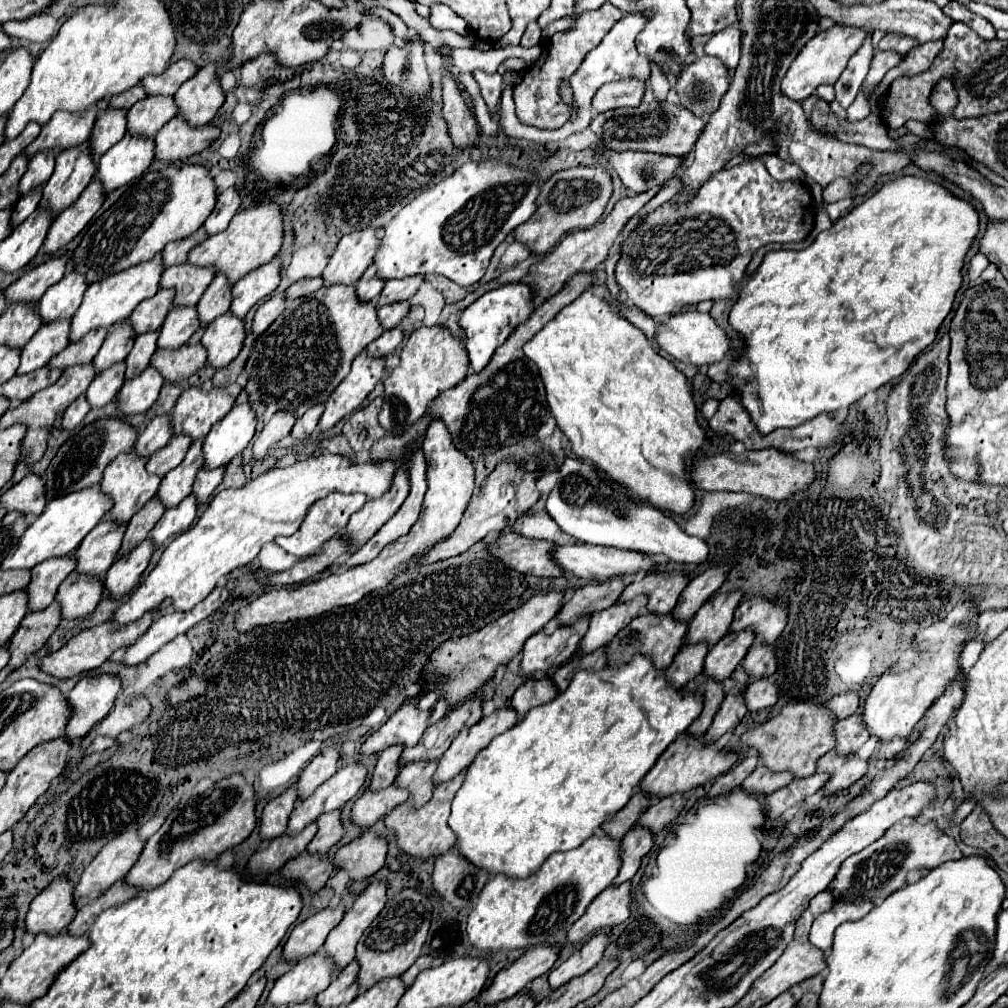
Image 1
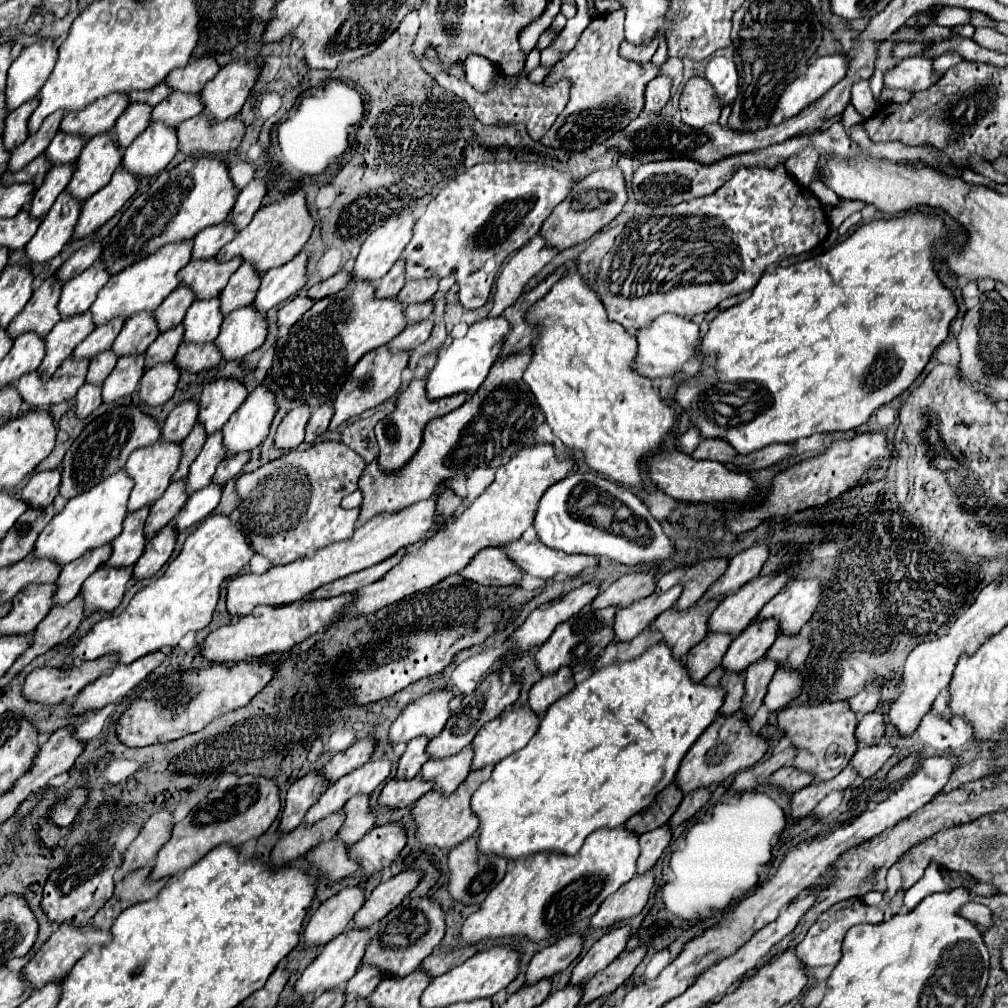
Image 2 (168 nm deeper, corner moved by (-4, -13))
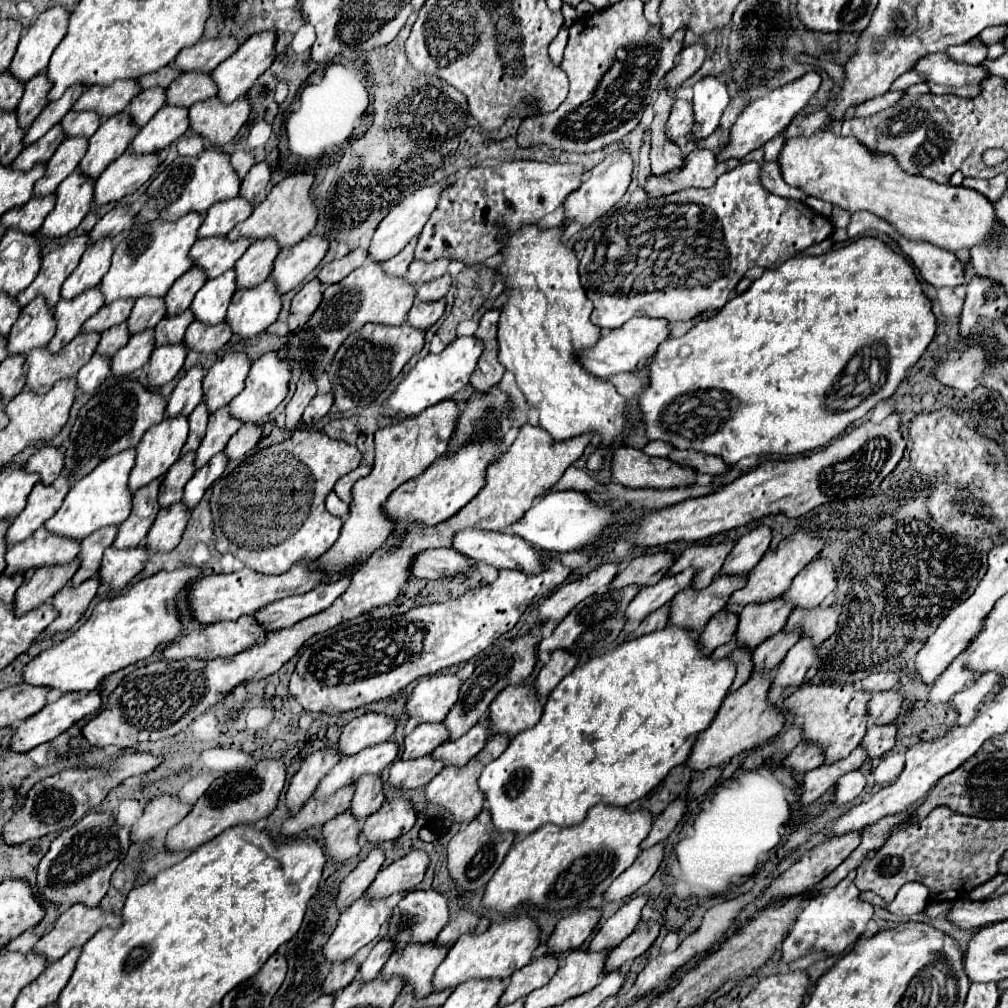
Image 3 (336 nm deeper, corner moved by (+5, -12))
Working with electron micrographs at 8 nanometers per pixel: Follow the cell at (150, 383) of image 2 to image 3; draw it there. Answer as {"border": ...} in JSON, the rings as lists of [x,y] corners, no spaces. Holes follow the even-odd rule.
{"border":[[[182,343],[156,347],[148,363],[148,385],[152,389],[158,389],[160,385],[172,381],[182,369],[186,353],[188,351],[186,347],[182,347]]]}

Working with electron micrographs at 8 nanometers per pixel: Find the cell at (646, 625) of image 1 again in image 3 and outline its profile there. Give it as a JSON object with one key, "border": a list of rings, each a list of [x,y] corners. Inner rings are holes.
{"border":[[[720,573],[706,589],[692,589],[686,587],[672,599],[672,611],[668,625],[678,625],[694,631],[702,631],[712,615],[722,611],[730,595],[746,585],[748,573],[744,575],[726,575]]]}

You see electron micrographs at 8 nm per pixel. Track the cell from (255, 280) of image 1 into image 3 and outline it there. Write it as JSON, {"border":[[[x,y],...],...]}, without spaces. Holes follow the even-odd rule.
{"border":[[[308,235],[294,247],[282,249],[274,261],[274,271],[270,275],[278,283],[280,293],[288,293],[296,285],[300,285],[304,277],[312,273],[324,259],[328,247],[330,247],[328,239],[320,235]]]}

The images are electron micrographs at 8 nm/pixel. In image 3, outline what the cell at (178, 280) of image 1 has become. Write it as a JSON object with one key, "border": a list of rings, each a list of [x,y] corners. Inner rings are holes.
{"border":[[[206,237],[194,243],[194,247],[190,249],[190,257],[194,265],[202,267],[208,273],[208,277],[214,279],[224,271],[232,269],[252,243],[254,239],[230,241],[228,237]]]}

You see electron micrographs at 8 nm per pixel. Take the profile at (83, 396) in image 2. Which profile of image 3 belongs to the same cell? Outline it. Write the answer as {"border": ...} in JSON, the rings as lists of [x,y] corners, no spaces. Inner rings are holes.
{"border":[[[94,353],[92,359],[76,375],[80,393],[94,393],[108,375],[110,375],[110,357]]]}

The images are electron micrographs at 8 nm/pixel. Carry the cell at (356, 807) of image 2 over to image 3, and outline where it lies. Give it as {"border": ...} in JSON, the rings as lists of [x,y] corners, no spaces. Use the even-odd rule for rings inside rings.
{"border":[[[362,775],[362,779],[356,781],[356,793],[350,811],[358,815],[358,821],[364,821],[368,815],[378,811],[382,803],[384,803],[384,789],[380,775]]]}

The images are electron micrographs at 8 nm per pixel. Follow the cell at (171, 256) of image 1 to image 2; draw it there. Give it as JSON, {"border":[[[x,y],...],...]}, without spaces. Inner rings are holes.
{"border":[[[229,222],[217,224],[215,228],[205,228],[195,236],[193,240],[193,250],[191,250],[191,260],[211,260],[231,238],[235,236],[235,230]]]}

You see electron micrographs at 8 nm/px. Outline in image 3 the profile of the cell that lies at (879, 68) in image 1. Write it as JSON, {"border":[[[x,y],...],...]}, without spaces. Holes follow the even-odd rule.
{"border":[[[932,53],[920,59],[914,69],[926,77],[928,87],[936,95],[942,93],[952,93],[958,97],[978,95],[978,83],[990,77],[988,69],[984,69],[982,65],[954,63],[954,59],[950,59],[946,53]]]}

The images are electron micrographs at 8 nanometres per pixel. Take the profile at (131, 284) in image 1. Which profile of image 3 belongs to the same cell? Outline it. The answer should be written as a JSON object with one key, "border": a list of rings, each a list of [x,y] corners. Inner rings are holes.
{"border":[[[190,213],[174,223],[140,223],[130,229],[130,233],[116,245],[112,255],[112,265],[102,279],[100,291],[106,297],[106,303],[114,299],[138,299],[142,295],[164,297],[174,281],[184,275],[194,263],[188,257],[190,247],[198,239],[198,227],[202,225],[204,215]]]}

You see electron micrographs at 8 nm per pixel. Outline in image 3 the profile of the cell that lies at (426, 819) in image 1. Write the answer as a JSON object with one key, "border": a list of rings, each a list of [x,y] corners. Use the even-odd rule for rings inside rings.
{"border":[[[492,735],[486,741],[484,749],[476,757],[472,757],[464,767],[444,767],[436,775],[436,779],[426,785],[426,799],[450,809],[456,823],[470,823],[482,811],[482,805],[484,805],[484,795],[478,789],[478,777],[490,761],[494,761],[496,757],[502,755],[502,751],[508,747],[508,743],[510,743],[510,735]]]}

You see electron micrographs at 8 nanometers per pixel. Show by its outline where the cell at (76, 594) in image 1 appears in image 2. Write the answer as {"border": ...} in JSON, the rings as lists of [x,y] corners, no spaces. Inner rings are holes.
{"border":[[[99,568],[81,586],[79,594],[85,600],[85,610],[115,610],[123,598],[129,578],[131,568]]]}

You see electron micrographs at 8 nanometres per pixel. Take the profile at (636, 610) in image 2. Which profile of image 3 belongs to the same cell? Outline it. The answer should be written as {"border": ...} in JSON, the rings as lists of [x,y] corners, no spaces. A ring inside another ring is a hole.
{"border":[[[684,569],[682,573],[676,575],[668,575],[662,581],[658,581],[656,585],[650,587],[642,587],[642,591],[634,597],[634,601],[628,605],[626,609],[626,619],[628,621],[642,621],[646,615],[650,615],[652,611],[660,609],[662,605],[670,603],[674,599],[676,593],[680,593],[682,589],[686,589],[692,581],[692,577],[696,575],[694,569]]]}

